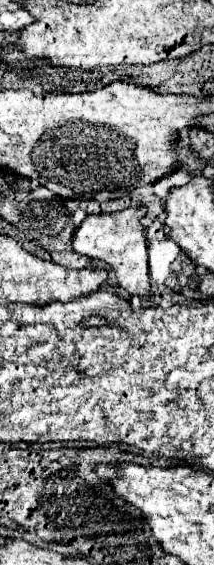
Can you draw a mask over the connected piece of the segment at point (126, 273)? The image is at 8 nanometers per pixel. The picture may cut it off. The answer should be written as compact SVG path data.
M126 207L114 213L88 215L76 229L76 235L72 239L76 253L108 263L116 273L118 285L130 295L146 295L150 291L148 249L144 243L144 227L140 223L144 213L146 213L144 207Z

